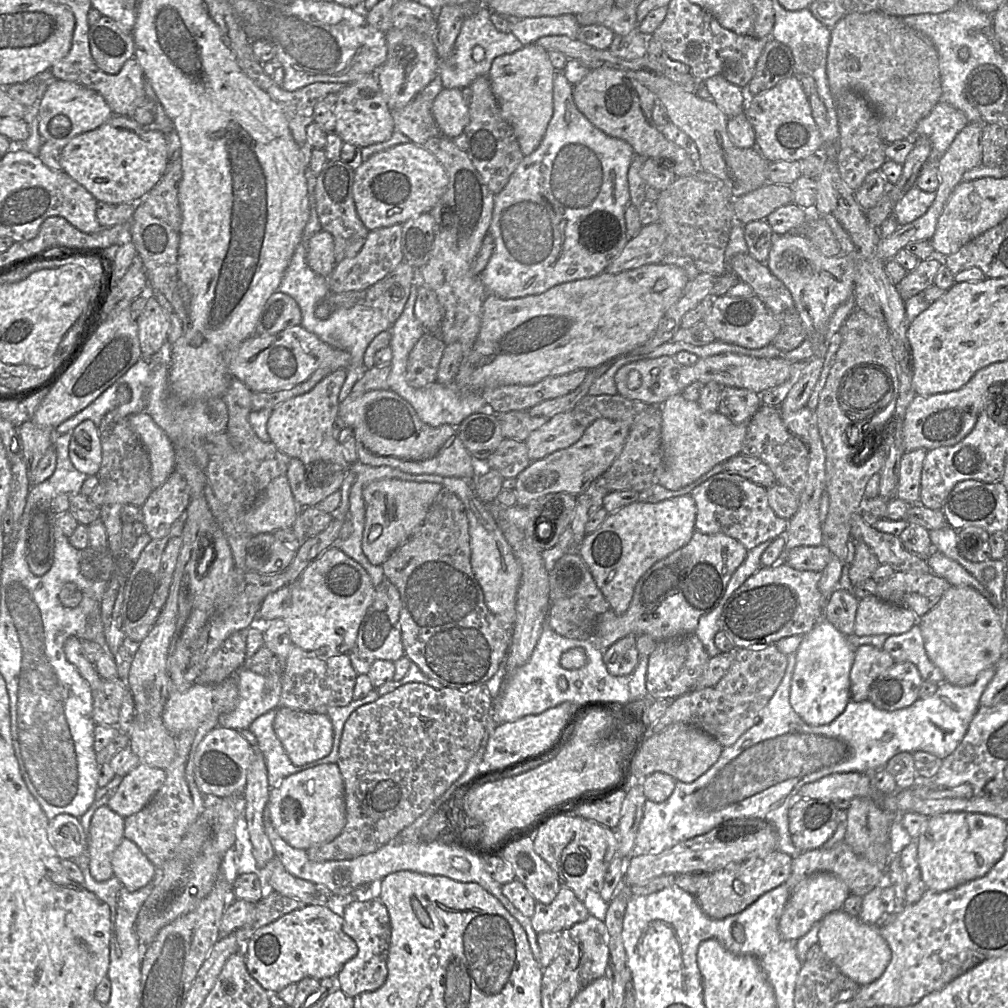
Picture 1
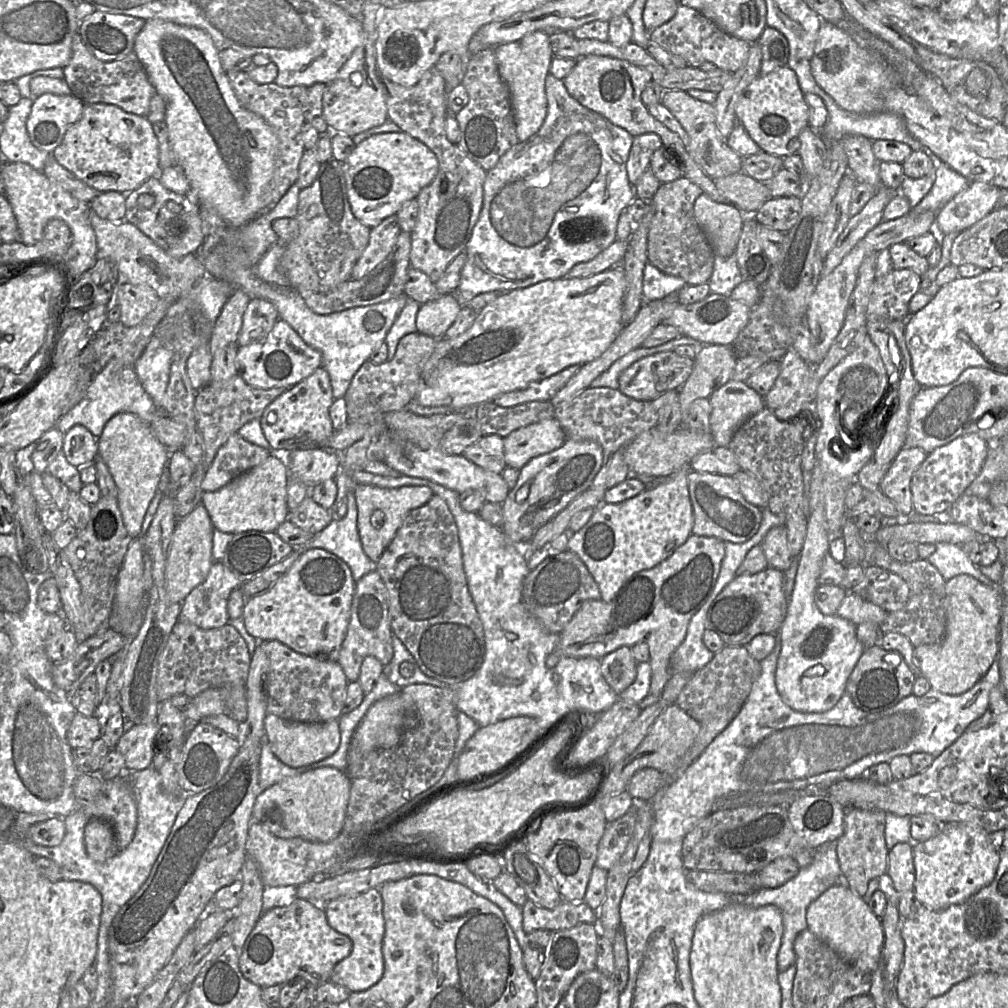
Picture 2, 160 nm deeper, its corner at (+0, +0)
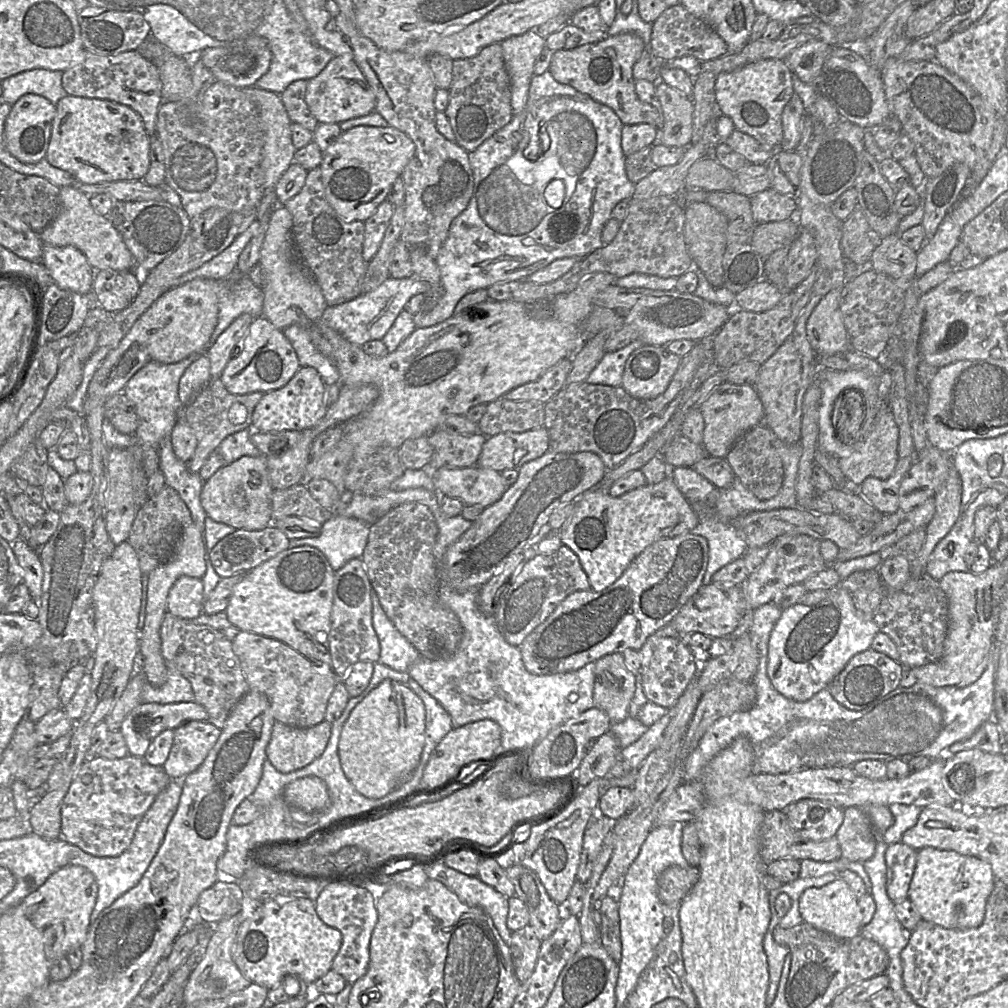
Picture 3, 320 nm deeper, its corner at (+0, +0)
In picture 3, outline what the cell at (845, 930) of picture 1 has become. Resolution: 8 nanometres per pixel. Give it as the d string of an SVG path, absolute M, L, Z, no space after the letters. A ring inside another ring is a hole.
M839 877L822 887L806 889L799 899L799 912L803 922L836 938L850 939L861 935L863 924L858 898L848 884Z

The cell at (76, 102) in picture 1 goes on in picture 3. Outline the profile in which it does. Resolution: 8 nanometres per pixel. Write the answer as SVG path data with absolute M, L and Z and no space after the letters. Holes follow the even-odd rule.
M29 93L20 97L12 105L5 121L4 144L6 149L23 163L36 163L46 157L56 112L56 105L43 96Z

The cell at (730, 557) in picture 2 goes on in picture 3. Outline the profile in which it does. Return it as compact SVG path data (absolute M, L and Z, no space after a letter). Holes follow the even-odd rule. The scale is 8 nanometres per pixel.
M701 521L692 531L708 542L709 559L703 585L712 583L712 576L744 555L748 545L728 522Z

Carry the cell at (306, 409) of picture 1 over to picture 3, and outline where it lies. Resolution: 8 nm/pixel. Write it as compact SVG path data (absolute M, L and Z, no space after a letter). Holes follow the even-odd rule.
M300 367L285 386L263 395L254 408L250 428L268 433L303 431L315 426L327 412L326 390L327 386L316 369Z

